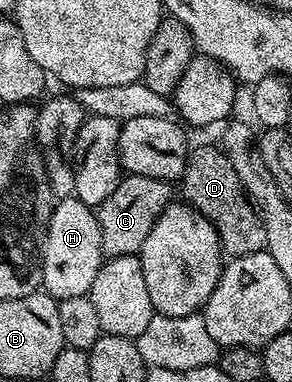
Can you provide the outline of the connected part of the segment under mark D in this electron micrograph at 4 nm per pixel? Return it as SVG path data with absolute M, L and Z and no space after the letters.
M203 144L200 148L192 147L187 154L187 165L181 177L182 184L182 199L192 208L196 208L214 226L219 235L219 244L228 257L244 256L266 249L265 226L261 222L261 218L255 213L254 206L248 202L247 191L241 186L241 178L237 178L237 174L222 147L215 145L214 148L211 144Z

